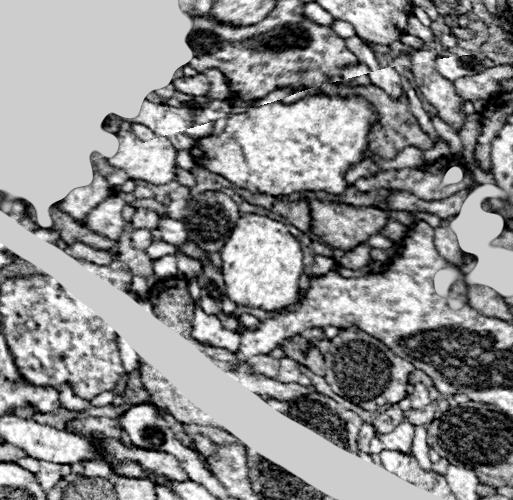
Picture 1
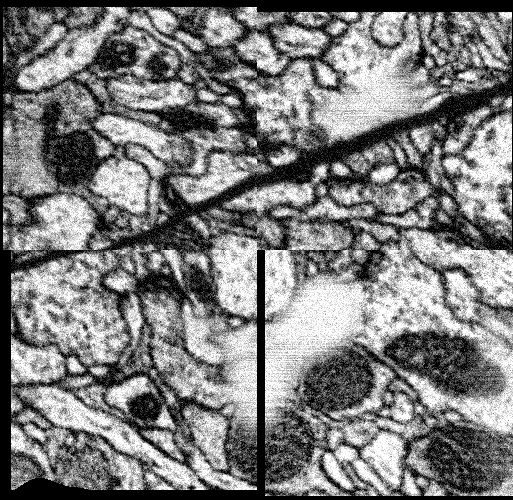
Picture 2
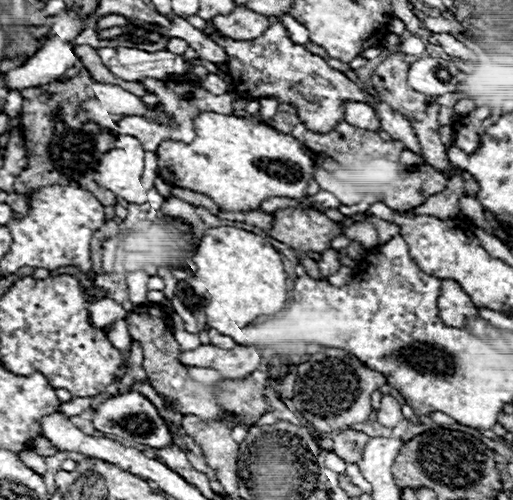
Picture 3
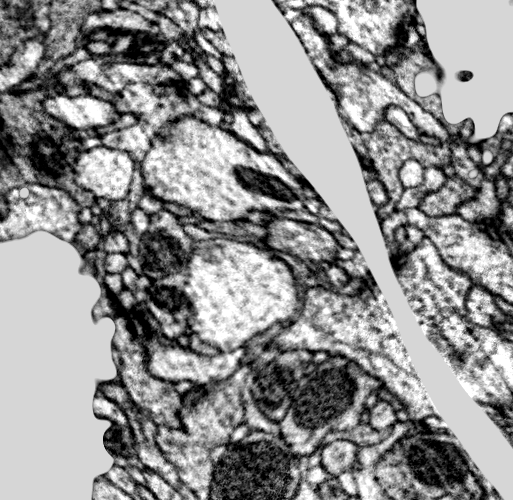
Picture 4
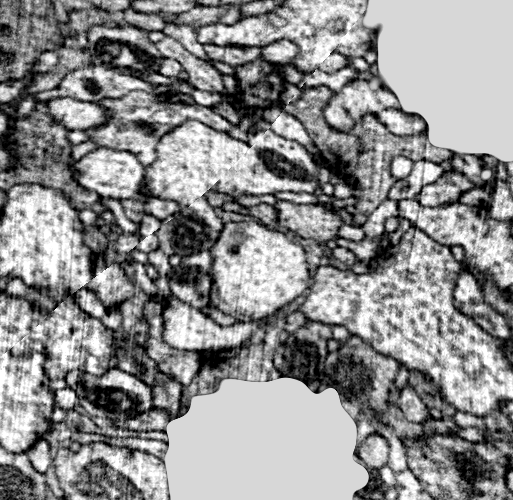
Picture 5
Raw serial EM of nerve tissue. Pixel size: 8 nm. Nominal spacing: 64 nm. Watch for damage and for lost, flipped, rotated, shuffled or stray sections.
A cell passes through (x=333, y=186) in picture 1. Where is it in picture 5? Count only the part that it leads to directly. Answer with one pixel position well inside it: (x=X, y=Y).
(x=208, y=171)

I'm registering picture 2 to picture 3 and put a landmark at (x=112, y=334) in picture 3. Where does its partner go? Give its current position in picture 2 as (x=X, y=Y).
(x=121, y=307)

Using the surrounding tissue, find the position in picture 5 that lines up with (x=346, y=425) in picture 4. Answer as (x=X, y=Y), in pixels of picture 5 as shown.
(x=378, y=416)

